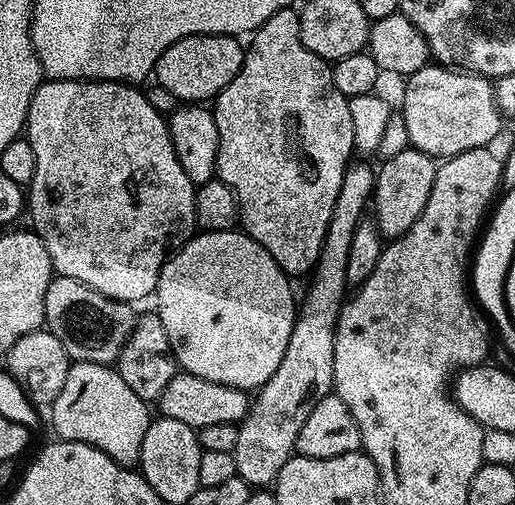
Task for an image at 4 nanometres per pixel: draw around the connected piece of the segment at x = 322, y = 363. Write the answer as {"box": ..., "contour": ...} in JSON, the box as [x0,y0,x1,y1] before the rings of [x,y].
{"box":[232,165,376,489],"contour":[[[349,165],[344,171],[342,177],[342,189],[338,189],[338,201],[334,201],[334,213],[330,213],[330,225],[328,232],[324,238],[324,244],[320,250],[320,259],[316,262],[314,272],[311,274],[310,280],[312,284],[308,287],[308,293],[303,295],[302,302],[299,304],[296,313],[296,324],[290,333],[290,345],[286,345],[286,353],[282,357],[282,365],[278,365],[278,369],[274,369],[274,377],[270,377],[270,381],[266,381],[263,387],[255,392],[254,398],[251,400],[248,412],[238,424],[238,445],[232,451],[232,456],[236,462],[236,473],[240,478],[248,482],[249,487],[253,489],[264,489],[269,485],[275,484],[278,473],[282,473],[282,465],[286,465],[286,461],[292,458],[296,450],[296,442],[298,441],[298,433],[302,430],[302,425],[306,422],[306,417],[310,417],[310,409],[314,409],[314,405],[318,405],[318,401],[322,401],[322,397],[333,394],[334,388],[332,385],[332,374],[334,373],[334,341],[336,340],[336,323],[340,319],[340,308],[346,302],[346,291],[344,295],[344,287],[349,286],[348,278],[346,277],[346,257],[350,257],[350,241],[354,241],[354,229],[358,229],[361,219],[365,218],[367,209],[374,199],[374,192],[376,189],[376,171],[368,167],[356,167],[356,165]]]}

